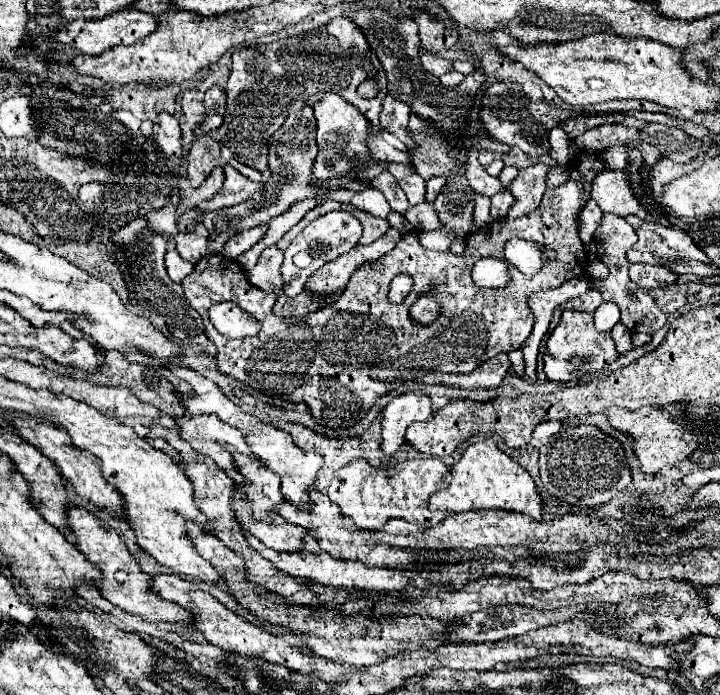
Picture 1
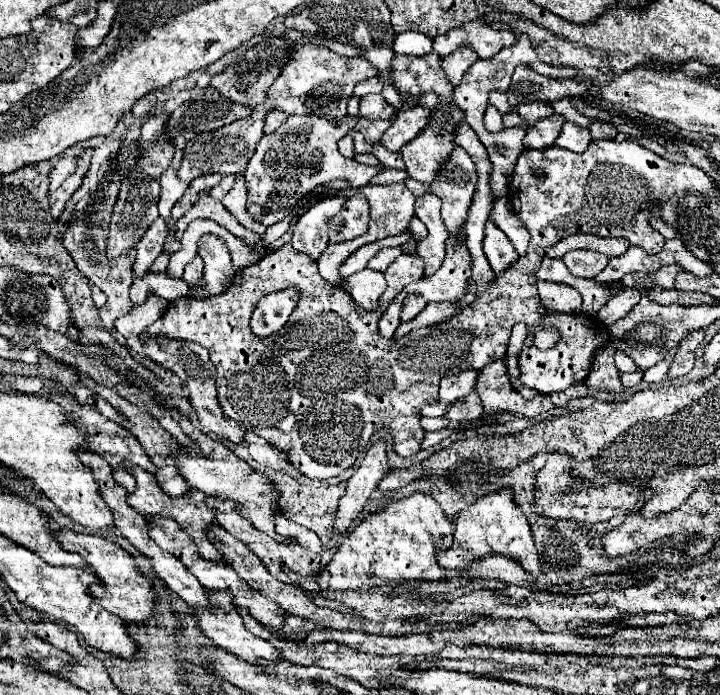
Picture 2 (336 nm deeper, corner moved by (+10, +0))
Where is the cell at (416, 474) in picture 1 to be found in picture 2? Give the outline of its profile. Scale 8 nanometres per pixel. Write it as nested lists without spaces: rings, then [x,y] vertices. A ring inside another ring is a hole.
[[[416,492],[404,500],[392,502],[386,510],[364,518],[352,532],[348,532],[346,540],[334,554],[334,560],[328,564],[330,572],[328,590],[344,592],[348,588],[382,586],[386,582],[446,582],[448,572],[444,572],[444,568],[438,566],[436,550],[444,550],[450,546],[452,546],[452,524],[444,516],[440,504],[424,492]]]

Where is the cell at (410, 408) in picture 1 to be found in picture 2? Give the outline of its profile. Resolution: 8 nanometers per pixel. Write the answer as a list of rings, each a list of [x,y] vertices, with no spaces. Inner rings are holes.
[[[380,440],[366,452],[360,468],[354,472],[354,476],[346,484],[346,492],[340,498],[338,510],[336,510],[334,534],[344,534],[350,530],[354,518],[358,518],[368,496],[378,486],[378,482],[386,476],[386,472],[388,472],[386,446]]]

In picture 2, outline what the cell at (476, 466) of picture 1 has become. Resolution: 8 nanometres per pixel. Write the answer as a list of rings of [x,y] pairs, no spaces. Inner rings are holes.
[[[502,488],[494,494],[486,494],[476,498],[474,504],[470,504],[454,522],[454,544],[450,550],[438,552],[438,564],[446,570],[466,570],[472,562],[484,560],[492,554],[512,558],[518,562],[528,574],[538,578],[540,572],[540,558],[534,546],[534,538],[530,532],[530,524],[522,510],[512,500],[514,494],[510,488]]]

